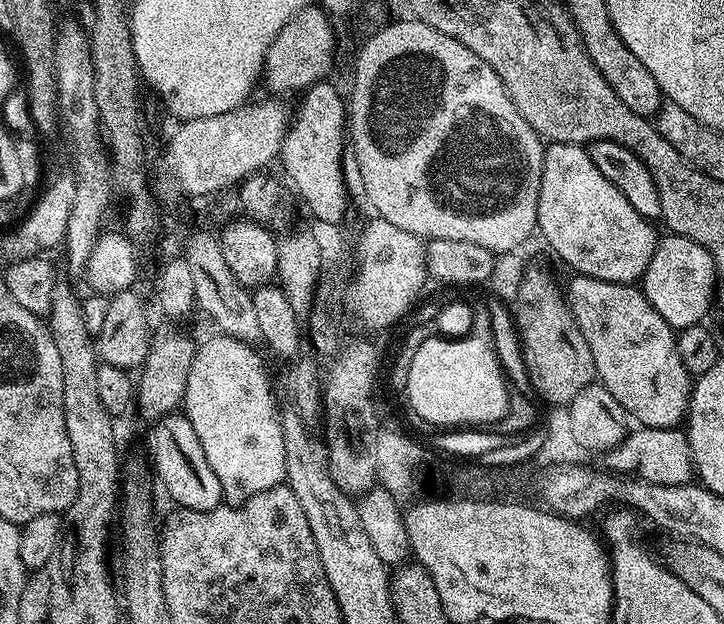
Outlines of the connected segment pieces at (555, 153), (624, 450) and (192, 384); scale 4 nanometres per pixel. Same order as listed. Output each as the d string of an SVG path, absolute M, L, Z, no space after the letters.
M549 143L545 147L536 226L539 235L544 235L545 242L573 268L573 273L615 284L635 285L643 277L646 266L650 266L650 258L654 258L658 239L658 232L652 229L653 221L645 219L630 206L630 202L626 202L622 190L594 166L583 144Z
M645 428L629 431L621 444L603 453L603 467L617 476L644 480L647 484L678 486L693 479L692 455L688 453L687 431L675 428Z
M223 334L213 335L213 340L208 340L199 345L196 349L196 356L192 359L190 366L190 378L186 378L186 394L182 405L183 415L187 416L190 426L194 426L194 434L198 434L198 442L202 442L202 451L206 454L206 462L210 462L210 470L214 470L218 482L224 491L224 500L229 505L245 504L250 498L254 498L254 494L258 494L262 490L270 490L271 488L281 487L285 483L284 478L284 459L286 458L286 450L282 446L282 426L280 425L280 409L278 407L278 399L272 393L272 380L268 377L268 372L264 369L262 361L256 357L256 348L251 344L243 344L238 338L230 338Z

